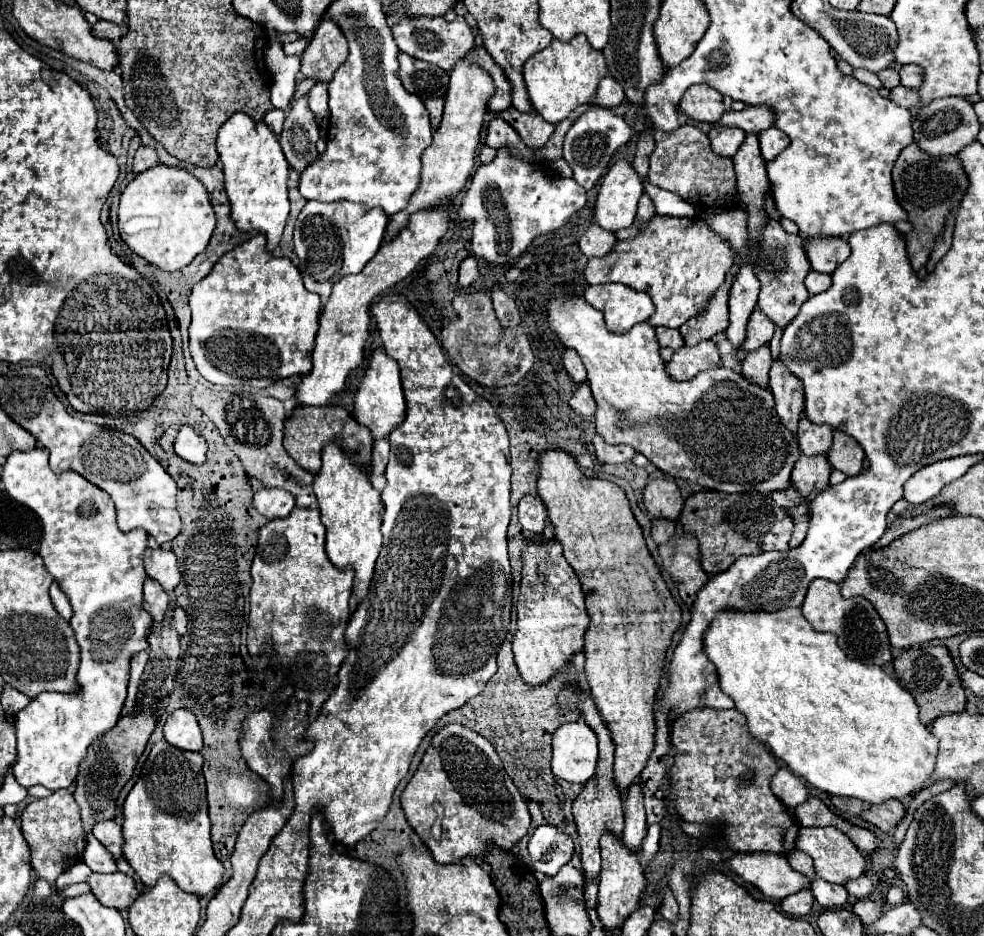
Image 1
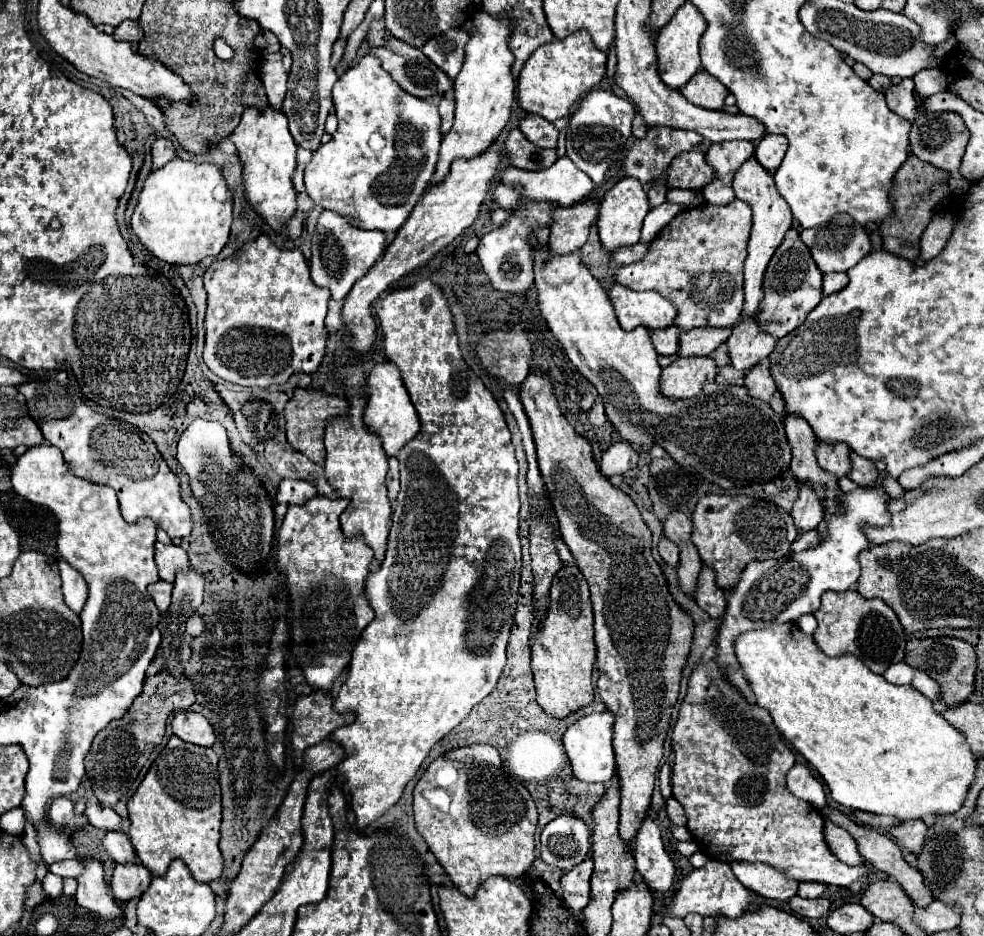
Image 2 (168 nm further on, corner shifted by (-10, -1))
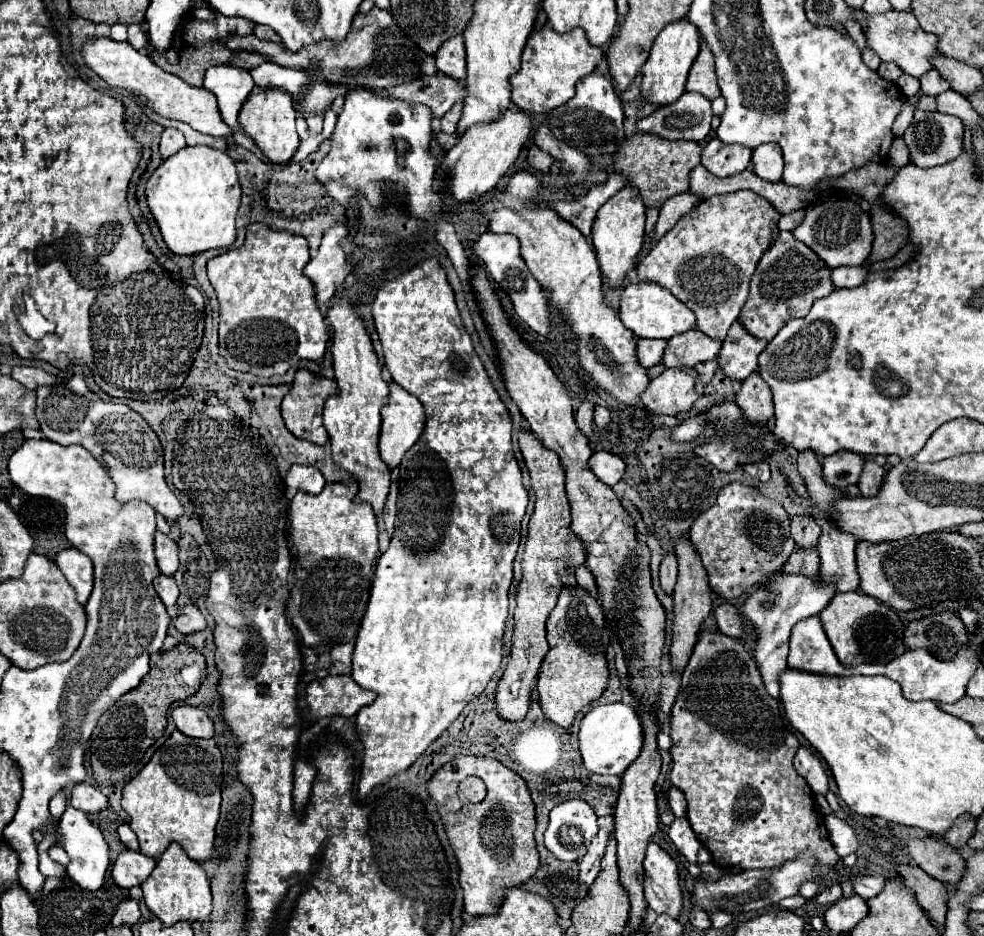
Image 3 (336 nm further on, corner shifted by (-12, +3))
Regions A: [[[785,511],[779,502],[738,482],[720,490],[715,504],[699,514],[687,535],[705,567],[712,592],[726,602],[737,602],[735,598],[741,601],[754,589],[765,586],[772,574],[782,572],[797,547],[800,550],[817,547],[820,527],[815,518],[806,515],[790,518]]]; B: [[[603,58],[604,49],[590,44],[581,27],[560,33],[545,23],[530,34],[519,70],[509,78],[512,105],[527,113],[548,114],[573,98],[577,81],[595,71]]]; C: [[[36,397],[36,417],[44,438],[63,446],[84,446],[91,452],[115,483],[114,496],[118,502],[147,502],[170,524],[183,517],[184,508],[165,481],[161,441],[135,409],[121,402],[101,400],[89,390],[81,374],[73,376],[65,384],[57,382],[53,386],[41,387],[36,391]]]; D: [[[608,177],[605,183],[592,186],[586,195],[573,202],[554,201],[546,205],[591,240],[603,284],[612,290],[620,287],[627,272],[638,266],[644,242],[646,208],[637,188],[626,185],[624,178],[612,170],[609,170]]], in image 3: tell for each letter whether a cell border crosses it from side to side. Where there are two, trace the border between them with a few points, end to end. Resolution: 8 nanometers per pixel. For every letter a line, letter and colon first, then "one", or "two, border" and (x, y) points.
A: two, border (790, 518), (789, 535), (797, 546)
B: one
C: one
D: two, border (626, 185), (619, 189), (596, 212), (591, 224), (589, 237)

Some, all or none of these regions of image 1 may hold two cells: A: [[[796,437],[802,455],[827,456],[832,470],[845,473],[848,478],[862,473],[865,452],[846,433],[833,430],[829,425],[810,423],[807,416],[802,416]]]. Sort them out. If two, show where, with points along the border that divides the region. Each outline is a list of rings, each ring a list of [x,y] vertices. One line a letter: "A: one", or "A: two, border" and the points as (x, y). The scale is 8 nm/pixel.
A: two, border (834, 430), (832, 433), (832, 445), (827, 455)

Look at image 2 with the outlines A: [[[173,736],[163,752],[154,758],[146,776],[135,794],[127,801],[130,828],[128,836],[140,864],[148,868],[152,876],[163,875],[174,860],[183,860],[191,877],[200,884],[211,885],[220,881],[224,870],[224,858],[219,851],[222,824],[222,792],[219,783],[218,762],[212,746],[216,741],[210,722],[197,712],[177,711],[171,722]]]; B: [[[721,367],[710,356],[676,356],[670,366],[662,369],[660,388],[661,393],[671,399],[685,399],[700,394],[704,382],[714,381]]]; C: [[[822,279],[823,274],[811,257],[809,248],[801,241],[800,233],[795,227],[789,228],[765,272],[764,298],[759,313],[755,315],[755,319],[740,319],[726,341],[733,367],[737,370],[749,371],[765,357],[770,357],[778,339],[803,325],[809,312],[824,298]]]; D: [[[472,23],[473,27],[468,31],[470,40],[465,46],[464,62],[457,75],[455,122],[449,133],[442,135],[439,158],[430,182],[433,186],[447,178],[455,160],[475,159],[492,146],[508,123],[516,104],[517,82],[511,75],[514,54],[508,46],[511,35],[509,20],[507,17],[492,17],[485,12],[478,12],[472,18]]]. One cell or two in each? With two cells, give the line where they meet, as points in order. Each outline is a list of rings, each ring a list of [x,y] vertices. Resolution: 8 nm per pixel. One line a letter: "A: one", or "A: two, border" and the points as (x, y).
A: two, border (173, 735), (187, 742), (211, 747)
B: one
C: two, border (756, 318), (756, 321), (777, 339)
D: one

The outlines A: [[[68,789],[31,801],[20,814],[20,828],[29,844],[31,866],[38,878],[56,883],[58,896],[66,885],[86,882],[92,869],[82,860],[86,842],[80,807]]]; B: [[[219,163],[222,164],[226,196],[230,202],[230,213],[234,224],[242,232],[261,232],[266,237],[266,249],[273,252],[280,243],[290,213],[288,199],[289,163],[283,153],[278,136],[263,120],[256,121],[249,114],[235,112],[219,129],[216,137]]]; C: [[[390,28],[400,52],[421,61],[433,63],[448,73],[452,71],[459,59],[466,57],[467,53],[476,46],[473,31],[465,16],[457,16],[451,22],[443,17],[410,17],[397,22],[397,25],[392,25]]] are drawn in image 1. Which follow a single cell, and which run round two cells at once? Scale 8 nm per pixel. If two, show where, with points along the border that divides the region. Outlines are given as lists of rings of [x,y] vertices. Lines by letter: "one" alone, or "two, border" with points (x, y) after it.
A: two, border (81, 860), (77, 860), (69, 866), (56, 879), (56, 882)
B: one
C: one

